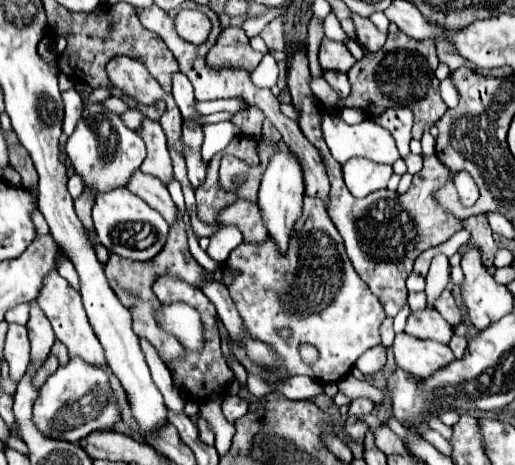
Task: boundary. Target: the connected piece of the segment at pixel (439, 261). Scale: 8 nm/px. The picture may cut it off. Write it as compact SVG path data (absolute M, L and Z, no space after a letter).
M436 255L432 259L430 271L426 275L426 295L428 295L428 305L432 305L432 301L446 289L450 281L450 263L446 255Z

